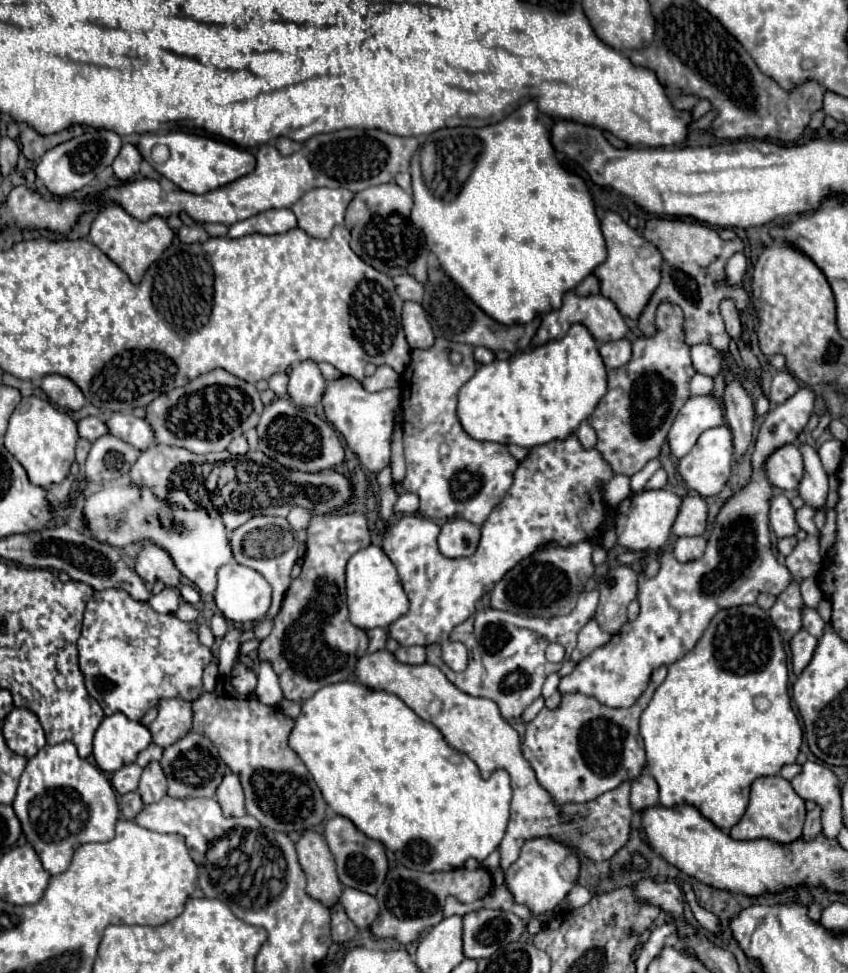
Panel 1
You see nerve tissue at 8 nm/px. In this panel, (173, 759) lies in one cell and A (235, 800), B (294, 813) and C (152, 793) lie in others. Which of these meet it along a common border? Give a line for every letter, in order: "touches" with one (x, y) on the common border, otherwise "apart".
A: touches (220, 783)
B: touches (214, 746)
C: touches (165, 776)

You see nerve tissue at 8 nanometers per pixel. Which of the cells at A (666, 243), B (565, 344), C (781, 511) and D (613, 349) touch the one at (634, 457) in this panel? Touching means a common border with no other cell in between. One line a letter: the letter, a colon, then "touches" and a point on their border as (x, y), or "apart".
A: touches (682, 325)
B: touches (602, 395)
C: apart
D: touches (624, 363)

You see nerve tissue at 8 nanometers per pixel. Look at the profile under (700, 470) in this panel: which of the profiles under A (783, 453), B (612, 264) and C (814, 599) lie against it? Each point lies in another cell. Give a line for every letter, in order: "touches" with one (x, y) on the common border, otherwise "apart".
A: apart
B: apart
C: apart

